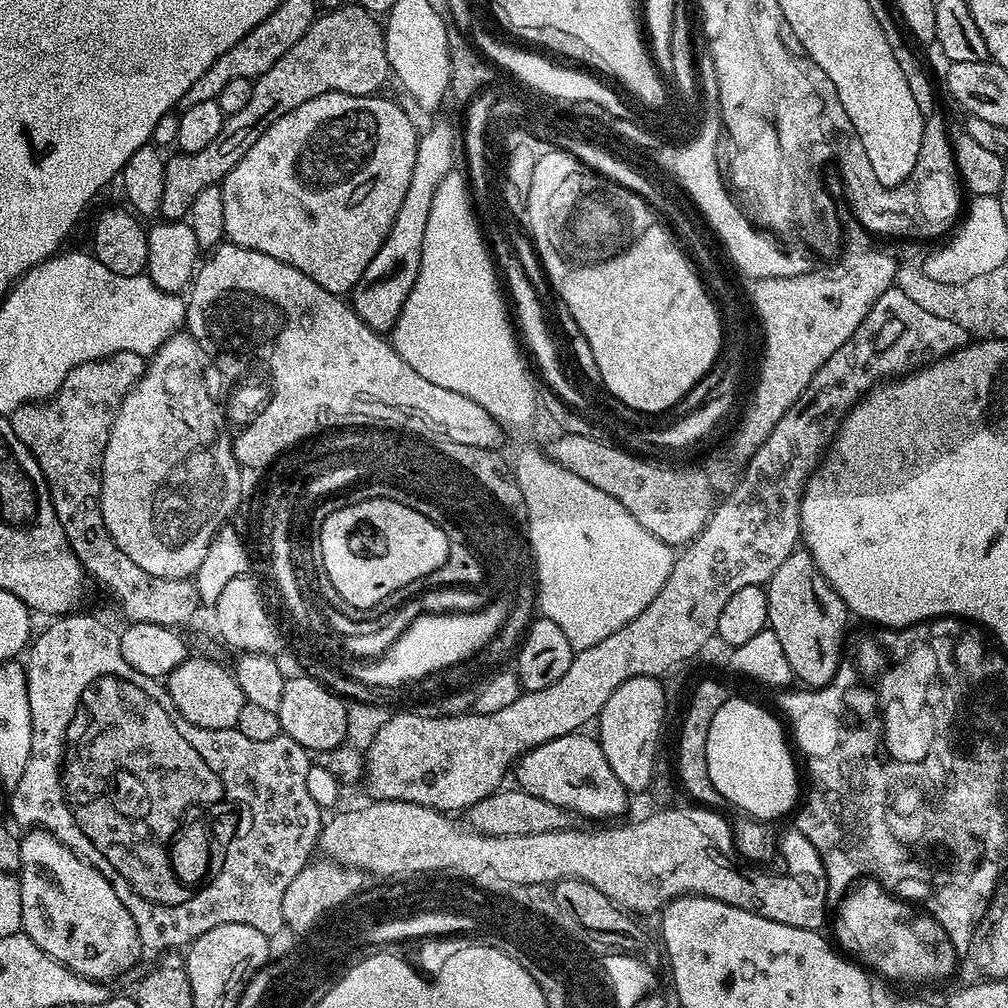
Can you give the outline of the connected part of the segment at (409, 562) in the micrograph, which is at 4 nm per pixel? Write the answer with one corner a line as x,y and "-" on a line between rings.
366,500
333,507
318,533
322,560
330,581
350,606
374,606
388,594
409,585
416,578
431,574
446,562
449,540
443,530
418,510
392,500

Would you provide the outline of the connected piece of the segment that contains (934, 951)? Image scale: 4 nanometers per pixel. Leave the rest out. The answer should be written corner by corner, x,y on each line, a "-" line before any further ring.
861,879
849,888
847,896
835,909
835,943
865,969
873,973
876,971
888,980
928,984
931,980
944,980
948,975
951,977
957,971
958,957
942,926
928,912
909,906
872,879

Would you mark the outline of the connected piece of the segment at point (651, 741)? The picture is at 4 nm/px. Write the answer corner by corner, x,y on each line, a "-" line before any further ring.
635,676
622,682
622,686
606,698
598,717
602,754
606,754
610,770
614,770
614,778
618,778
618,782
622,782
622,786
632,794
647,793
652,787
652,775
658,763
656,751
664,732
664,711
668,708
668,700
660,684
663,683
655,676

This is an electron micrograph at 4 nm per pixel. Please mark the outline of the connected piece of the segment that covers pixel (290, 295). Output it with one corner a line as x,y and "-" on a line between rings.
221,242
207,253
208,261
201,263
195,269
194,275
190,281
190,287
186,292
186,331
189,336
193,336
195,340
201,342
208,340
206,328
221,329
222,326
230,326
235,324
238,327
249,328
254,331
264,331
273,328
274,336
271,337
274,351
272,351
273,367
275,370
274,379
274,398
271,399
271,407
267,407
258,418
254,418
248,425
241,427
235,433
232,440
232,449
236,455
236,461
245,469
262,468
267,469
270,464
277,458
287,452
289,449
296,447
297,437
303,436
304,432
311,431
316,425
316,404
328,404
328,400
338,400
338,398
352,398
352,392
376,392
372,390
376,384
390,384
392,380
396,380
400,374
400,364
403,362
396,349
381,333
373,331
368,324
362,322
362,318
353,310
351,303
343,295
326,290
322,286
318,286
318,282
314,282
314,278
310,278
306,274
302,274
302,270
298,270
294,266
290,266
286,262
278,262
278,258
270,258
270,254
262,254
258,250
246,250
242,246
231,242

